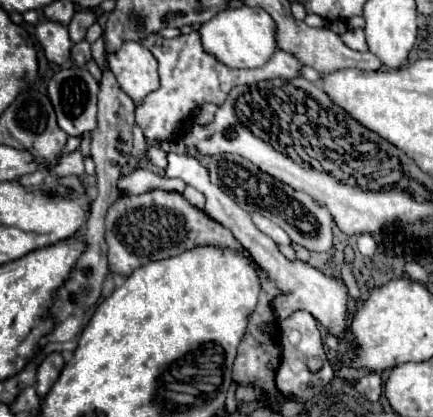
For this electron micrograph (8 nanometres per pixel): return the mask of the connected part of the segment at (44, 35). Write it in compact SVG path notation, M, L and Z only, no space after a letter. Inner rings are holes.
M40 19L40 23L36 25L36 39L42 45L44 55L50 63L62 65L70 59L72 41L70 41L68 29L64 25Z

